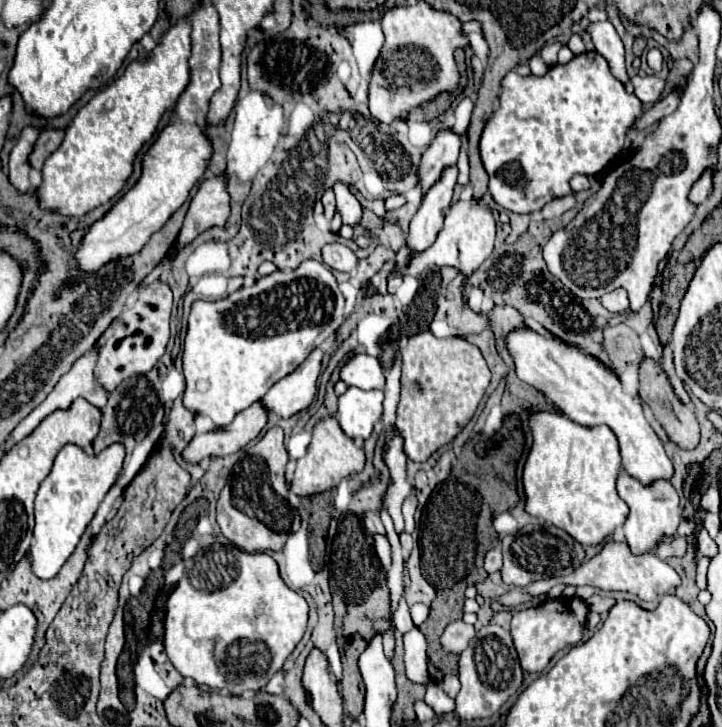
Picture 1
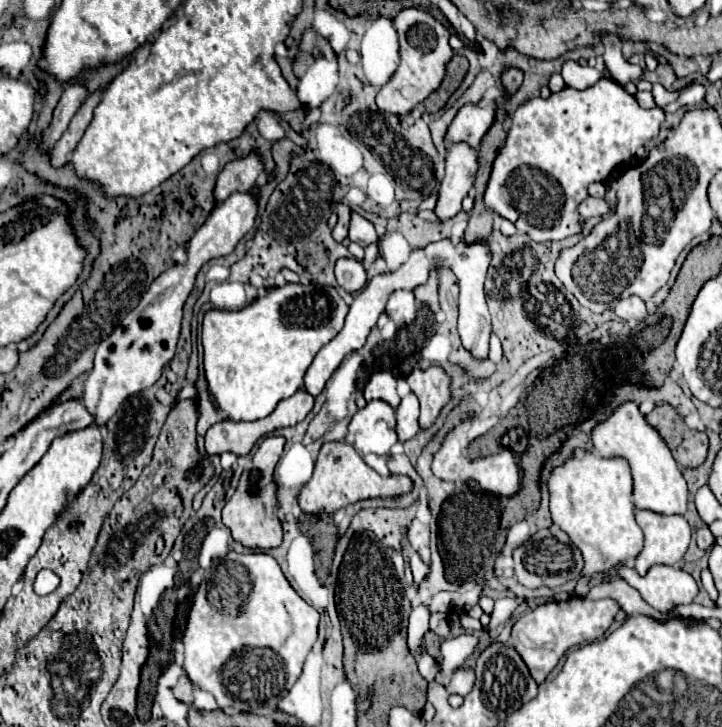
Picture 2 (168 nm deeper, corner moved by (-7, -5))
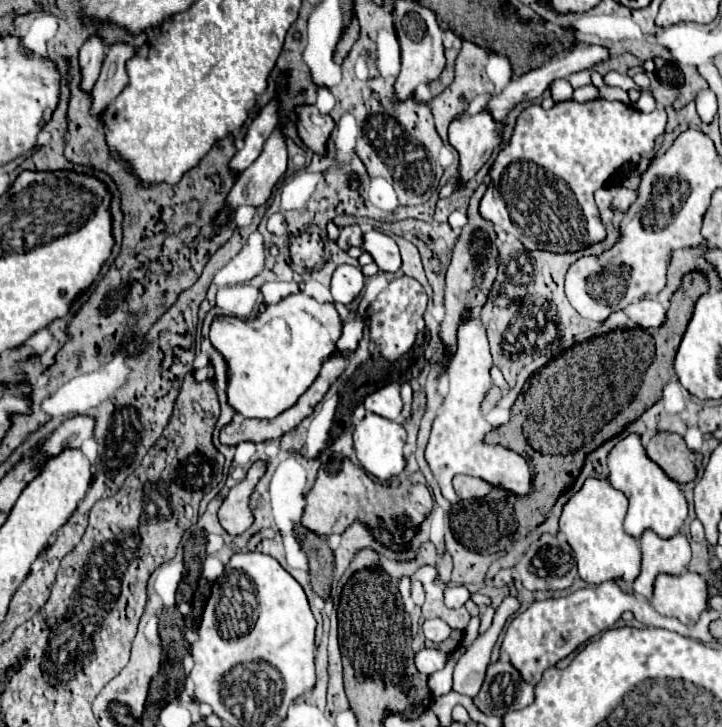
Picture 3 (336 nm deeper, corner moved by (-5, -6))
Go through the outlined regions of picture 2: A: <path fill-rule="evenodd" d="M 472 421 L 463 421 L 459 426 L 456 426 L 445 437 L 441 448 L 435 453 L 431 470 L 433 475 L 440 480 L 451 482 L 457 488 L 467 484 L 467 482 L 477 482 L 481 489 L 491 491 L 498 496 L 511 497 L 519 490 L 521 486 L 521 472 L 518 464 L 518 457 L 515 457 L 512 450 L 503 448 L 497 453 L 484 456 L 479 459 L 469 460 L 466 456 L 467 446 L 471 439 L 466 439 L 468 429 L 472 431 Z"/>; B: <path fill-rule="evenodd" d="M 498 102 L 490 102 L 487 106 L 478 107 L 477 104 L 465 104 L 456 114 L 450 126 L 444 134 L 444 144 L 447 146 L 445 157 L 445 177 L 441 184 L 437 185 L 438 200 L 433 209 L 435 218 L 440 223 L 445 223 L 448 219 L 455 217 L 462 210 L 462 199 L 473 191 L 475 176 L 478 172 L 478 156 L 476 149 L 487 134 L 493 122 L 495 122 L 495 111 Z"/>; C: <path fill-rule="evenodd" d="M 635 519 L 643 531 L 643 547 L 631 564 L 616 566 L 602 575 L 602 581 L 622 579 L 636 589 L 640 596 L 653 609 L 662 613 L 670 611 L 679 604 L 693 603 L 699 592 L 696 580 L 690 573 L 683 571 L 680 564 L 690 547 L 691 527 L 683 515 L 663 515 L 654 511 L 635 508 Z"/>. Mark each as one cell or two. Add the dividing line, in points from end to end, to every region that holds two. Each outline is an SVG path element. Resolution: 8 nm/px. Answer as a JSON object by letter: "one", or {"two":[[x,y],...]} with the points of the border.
{"A":"one","B":{"two":[[448,148],[453,143],[465,142],[475,149]]},"C":{"two":[[631,564],[641,575],[656,563],[679,566]]}}

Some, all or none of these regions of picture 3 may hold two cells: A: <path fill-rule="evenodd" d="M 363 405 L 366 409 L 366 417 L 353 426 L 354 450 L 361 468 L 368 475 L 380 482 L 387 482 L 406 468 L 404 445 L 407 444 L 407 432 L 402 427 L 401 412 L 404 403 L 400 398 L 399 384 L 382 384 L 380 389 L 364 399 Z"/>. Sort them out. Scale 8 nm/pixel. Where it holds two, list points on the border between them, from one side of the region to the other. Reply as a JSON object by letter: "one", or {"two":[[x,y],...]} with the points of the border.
{"A":{"two":[[366,413],[377,413],[388,419],[401,422]]}}

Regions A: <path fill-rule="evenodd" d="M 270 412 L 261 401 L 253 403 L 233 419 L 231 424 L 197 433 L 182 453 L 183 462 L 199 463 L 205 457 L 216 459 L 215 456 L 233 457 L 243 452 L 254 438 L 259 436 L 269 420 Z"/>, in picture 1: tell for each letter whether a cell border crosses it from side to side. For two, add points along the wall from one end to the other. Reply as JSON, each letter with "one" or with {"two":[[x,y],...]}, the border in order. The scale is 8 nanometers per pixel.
{"A":"one"}

